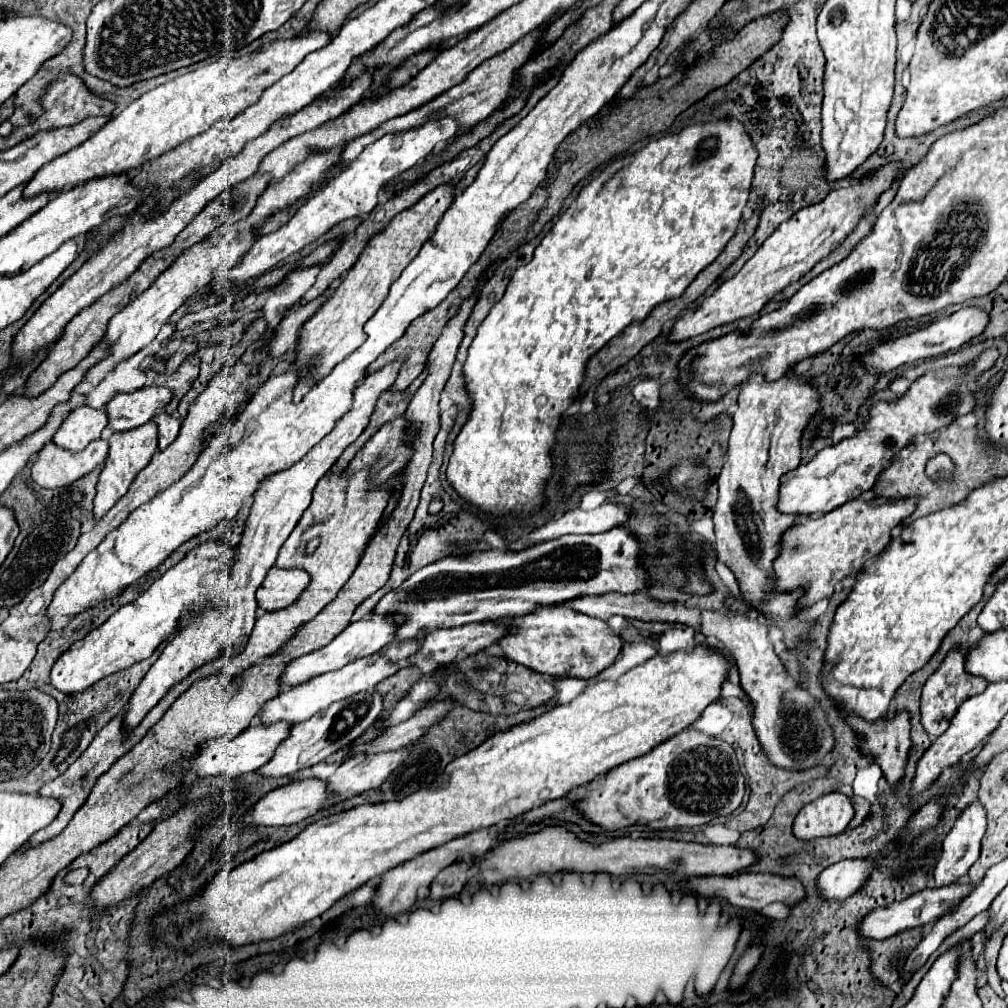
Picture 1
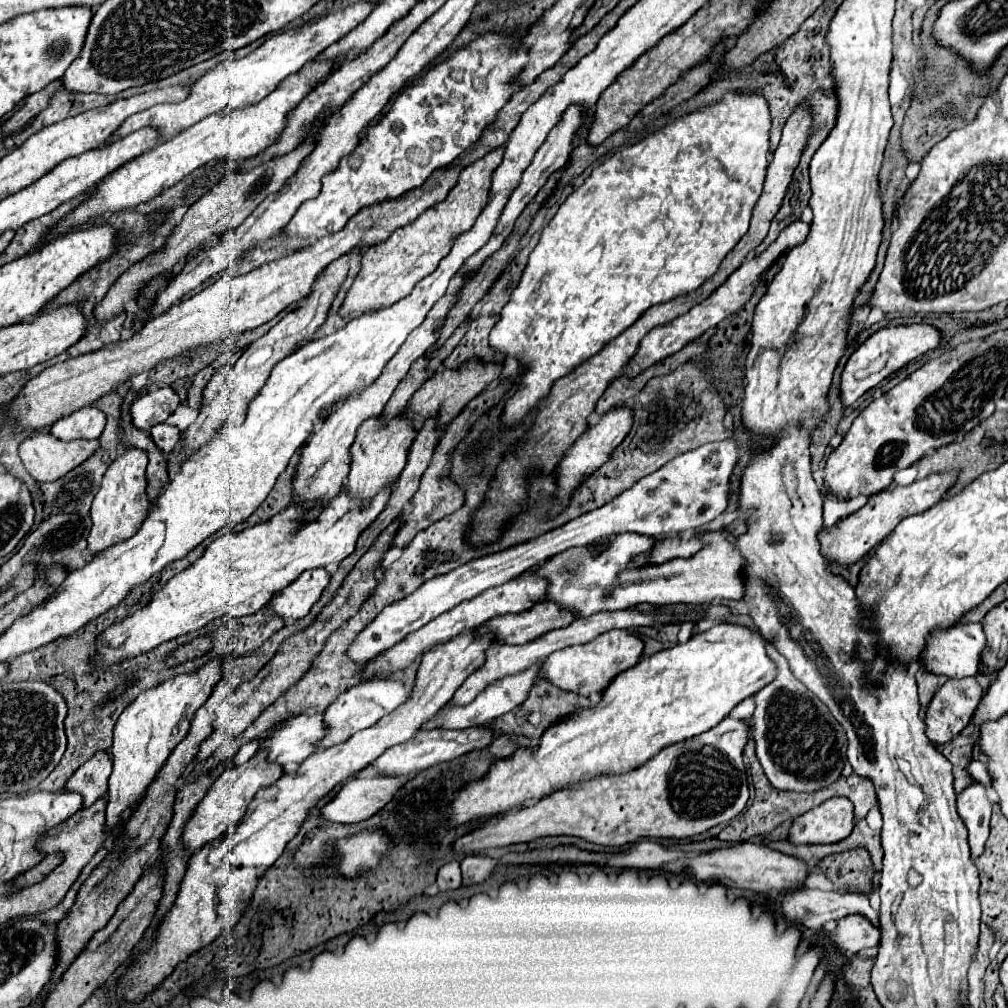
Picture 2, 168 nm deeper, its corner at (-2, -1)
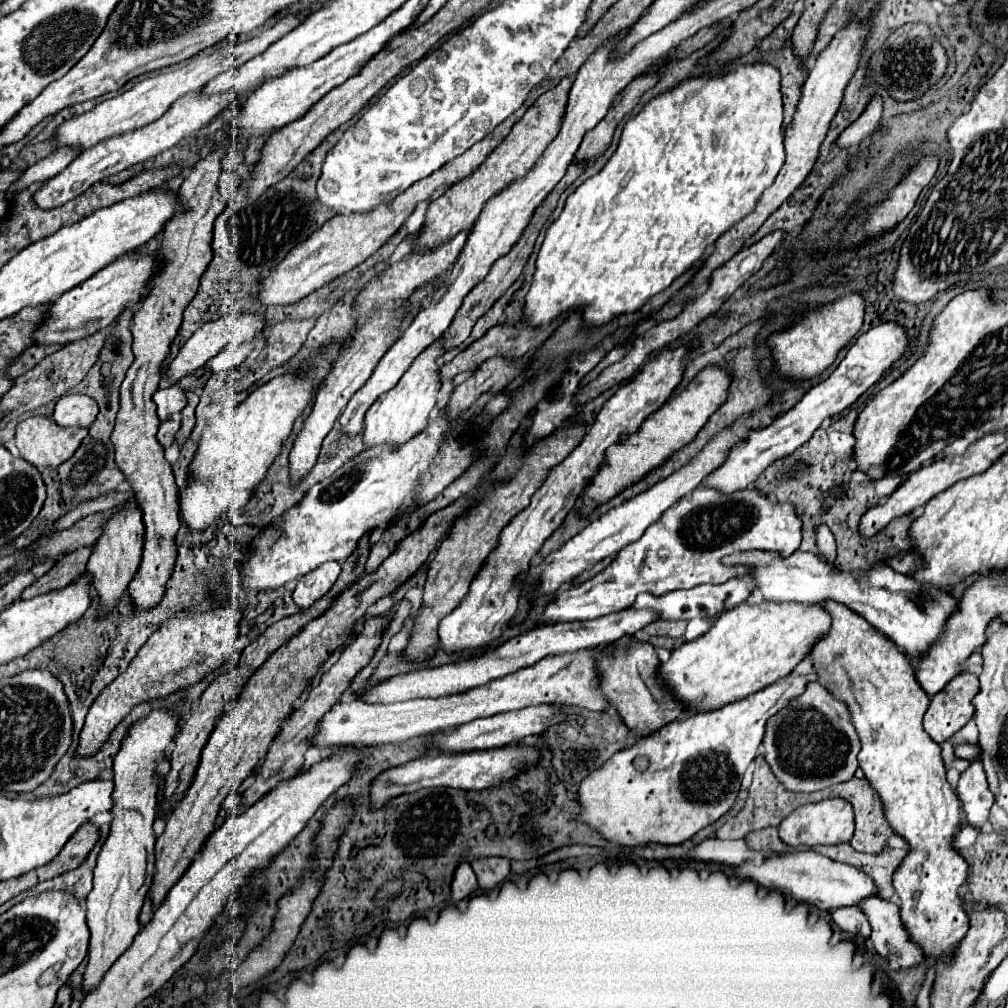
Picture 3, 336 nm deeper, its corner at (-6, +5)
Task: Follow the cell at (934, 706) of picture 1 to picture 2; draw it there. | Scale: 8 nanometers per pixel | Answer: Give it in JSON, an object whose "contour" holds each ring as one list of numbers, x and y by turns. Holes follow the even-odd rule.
{"contour":[[953,678,949,686,949,696,945,682,927,708,927,738,933,744,945,744,955,738,969,724,971,712,977,708,981,696,983,688,975,678]]}

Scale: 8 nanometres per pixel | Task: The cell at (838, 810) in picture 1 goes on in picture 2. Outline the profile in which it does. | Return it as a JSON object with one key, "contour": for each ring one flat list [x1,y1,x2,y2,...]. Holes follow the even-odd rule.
{"contour":[[829,798,817,808,797,816,789,830,793,844,833,844,853,830,855,814,849,798]]}

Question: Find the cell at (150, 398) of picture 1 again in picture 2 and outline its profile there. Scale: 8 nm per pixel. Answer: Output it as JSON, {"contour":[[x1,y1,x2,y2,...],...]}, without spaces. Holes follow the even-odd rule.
{"contour":[[171,386,139,394,131,404,131,422,139,430,149,430,165,422,179,406,179,396]]}

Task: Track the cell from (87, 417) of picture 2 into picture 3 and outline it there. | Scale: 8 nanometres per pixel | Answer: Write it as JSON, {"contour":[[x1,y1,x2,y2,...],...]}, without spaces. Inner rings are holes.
{"contour":[[65,394,59,398,53,420,59,426,81,426,89,428,97,418,97,402,85,394]]}

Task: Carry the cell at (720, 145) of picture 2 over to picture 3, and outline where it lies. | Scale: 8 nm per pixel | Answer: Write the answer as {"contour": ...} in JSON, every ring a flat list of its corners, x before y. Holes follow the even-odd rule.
{"contour":[[755,62,755,64,743,64,735,68,733,72,719,74,719,76,697,76,697,78,687,78,679,86,655,96,649,100,643,110,627,120,621,142,617,146,617,152,611,156,611,160,605,164,605,168,585,180,575,194,571,194,565,202,565,208,561,216,549,226,545,242,539,250,537,258,537,270,533,276,533,286,527,294,527,304,523,310,523,318,531,326,547,326,555,318,563,316,569,308,583,308,583,322,585,326,601,326,607,324,611,318,623,314,623,312,635,312,641,308,651,296,657,292,663,292,675,278,679,278,683,272,687,272,711,246,715,240,725,234,735,222,751,214,755,210,755,202,763,194,767,186,775,180,775,174,779,174,783,160,785,160,785,150,783,150,783,134,781,134,781,124,783,124,783,96,781,96,781,74,775,66]]}

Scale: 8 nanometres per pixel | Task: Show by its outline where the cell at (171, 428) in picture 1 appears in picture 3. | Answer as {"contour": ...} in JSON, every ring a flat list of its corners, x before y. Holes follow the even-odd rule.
{"contour":[[165,420,165,422,161,422,161,426,159,426,159,432,157,432,157,440,159,440,159,444,163,446,163,448,169,448,171,444,173,444,173,440,175,440,175,432,179,430,179,422,177,420]]}

